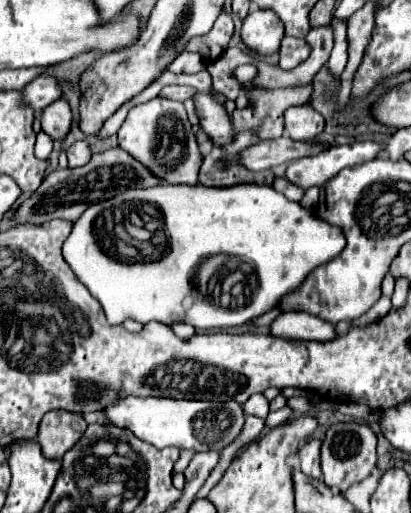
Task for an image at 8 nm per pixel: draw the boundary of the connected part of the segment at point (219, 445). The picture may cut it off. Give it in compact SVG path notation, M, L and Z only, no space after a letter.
M122 397L116 405L104 409L104 415L112 425L130 429L138 439L148 441L158 449L178 447L194 451L222 451L238 437L244 425L244 411L236 401L214 403L168 397Z

